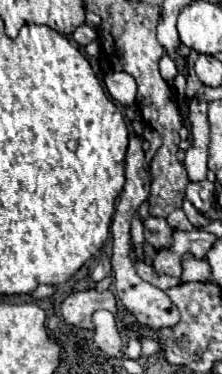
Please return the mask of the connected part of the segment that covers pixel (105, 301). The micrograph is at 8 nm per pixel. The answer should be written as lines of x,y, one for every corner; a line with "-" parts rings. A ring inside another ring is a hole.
97,290
77,292
77,294
71,294
71,296
65,298
65,302
63,302
63,318
65,318
67,324
93,330
91,314
95,310
101,310
101,308
105,308
105,310
109,310
113,314
119,312
117,300
115,300
111,290
105,290
105,292
97,292

